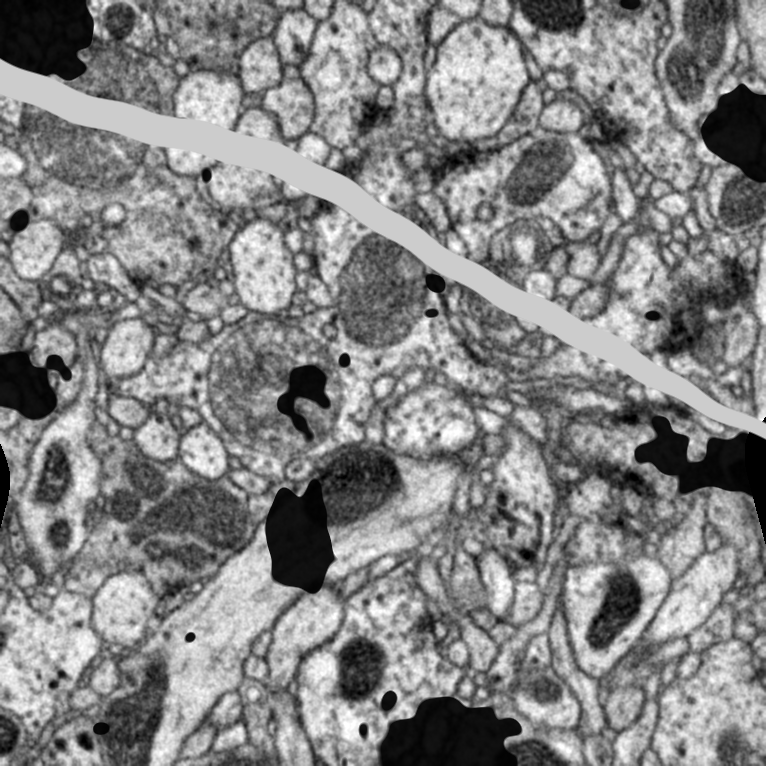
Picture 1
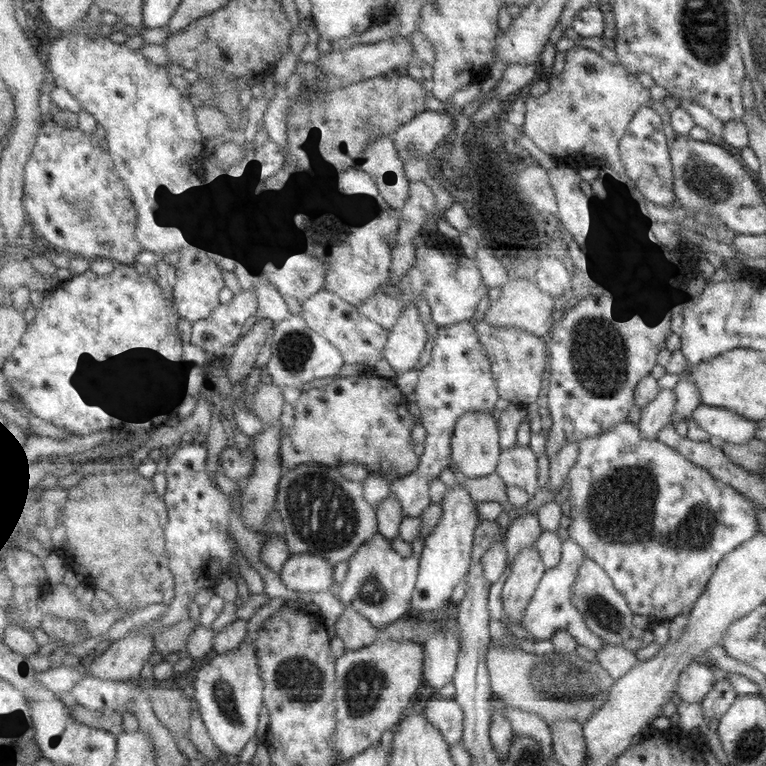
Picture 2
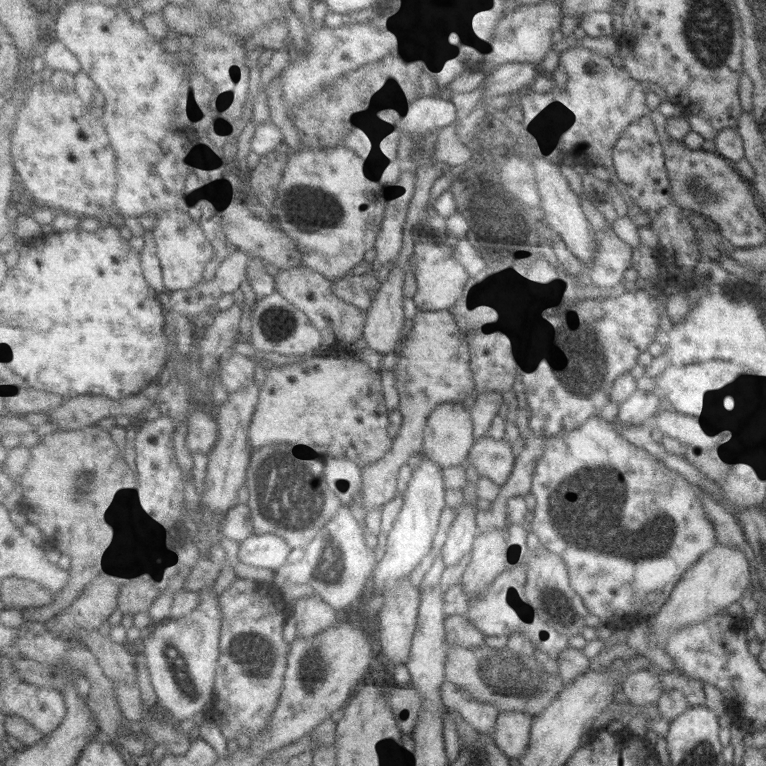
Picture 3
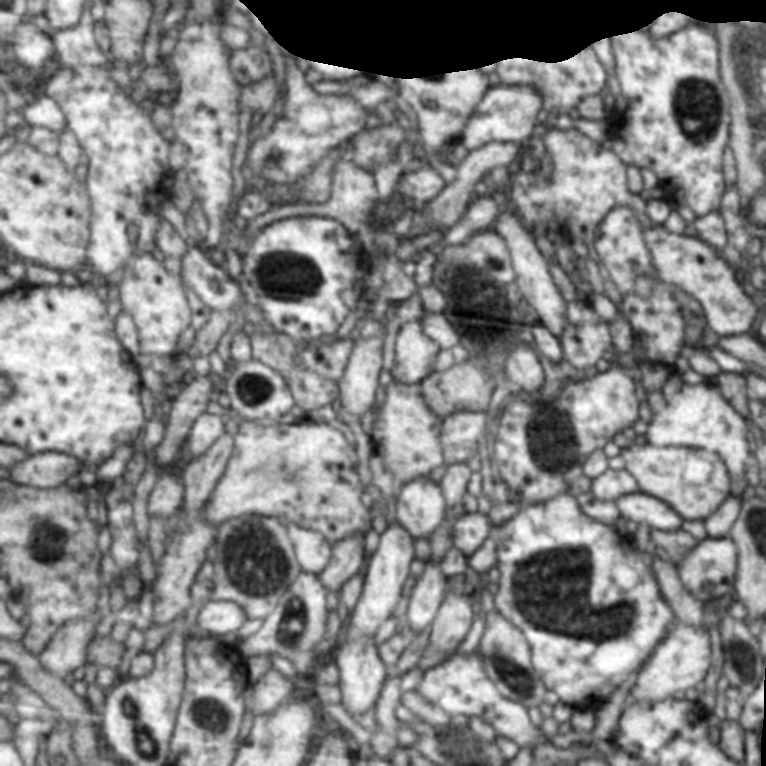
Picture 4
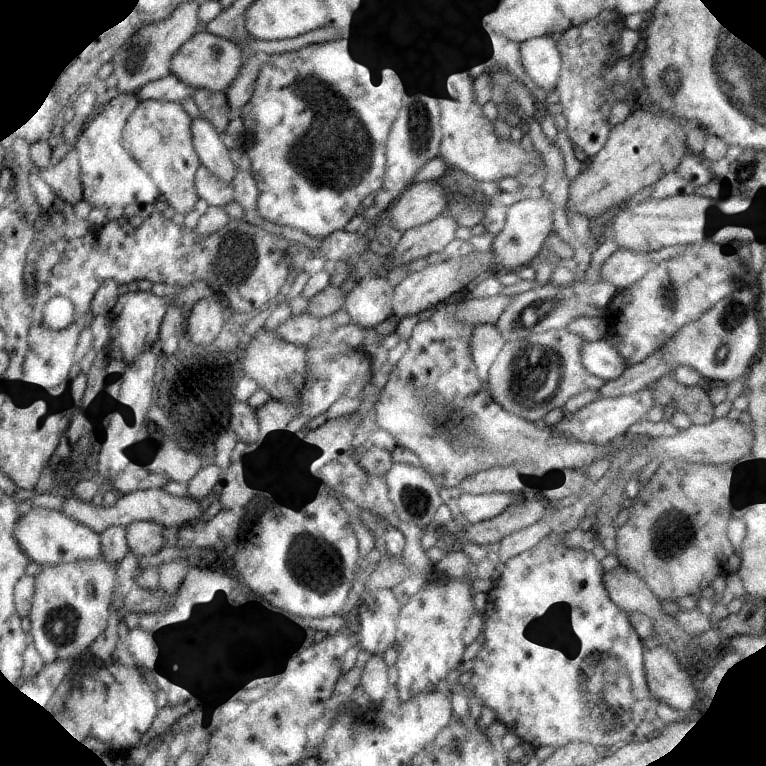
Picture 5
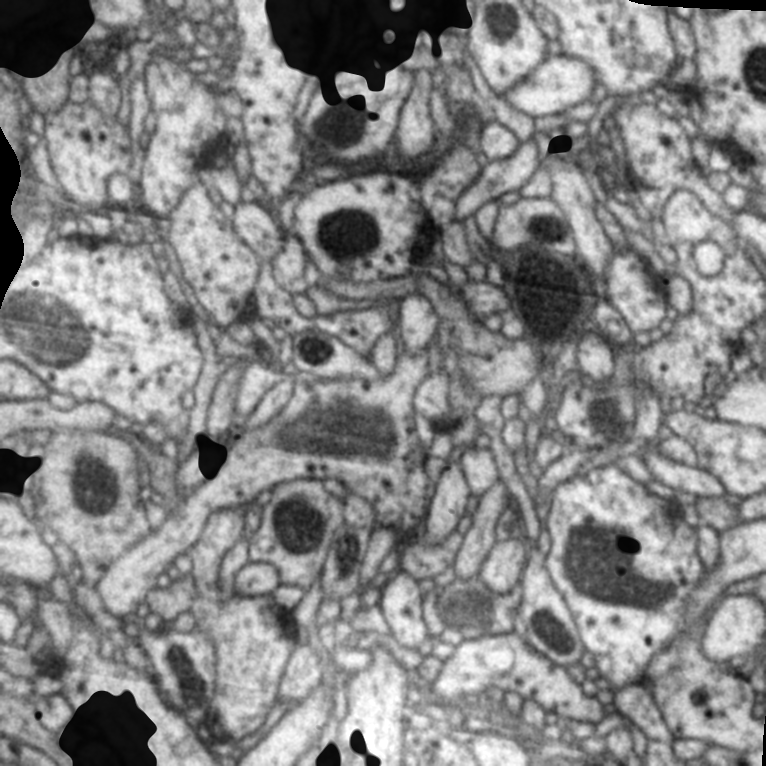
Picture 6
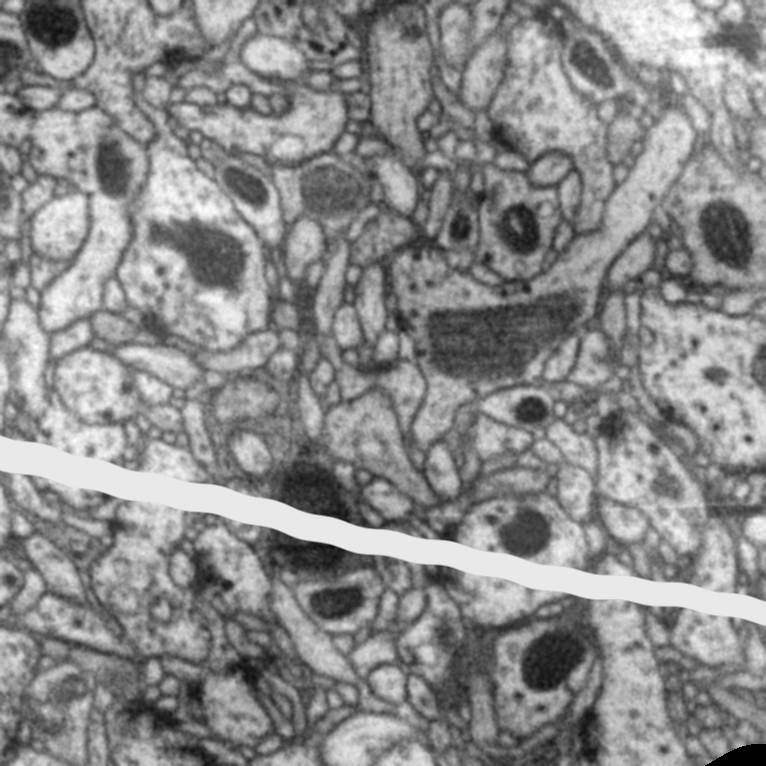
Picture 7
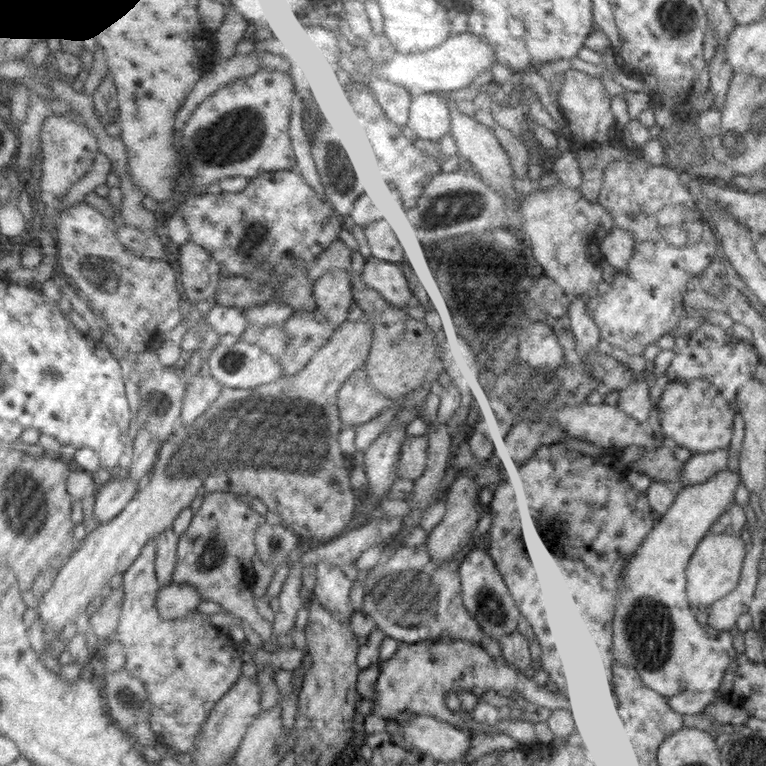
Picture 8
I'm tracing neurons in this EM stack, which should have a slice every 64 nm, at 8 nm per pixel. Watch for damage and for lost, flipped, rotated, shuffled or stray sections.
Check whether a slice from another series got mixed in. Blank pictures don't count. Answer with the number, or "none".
1

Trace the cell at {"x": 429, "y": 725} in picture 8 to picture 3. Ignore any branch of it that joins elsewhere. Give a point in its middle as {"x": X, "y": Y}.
{"x": 512, "y": 734}

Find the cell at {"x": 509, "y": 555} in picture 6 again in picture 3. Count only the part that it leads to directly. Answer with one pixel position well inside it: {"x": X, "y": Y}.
{"x": 487, "y": 562}

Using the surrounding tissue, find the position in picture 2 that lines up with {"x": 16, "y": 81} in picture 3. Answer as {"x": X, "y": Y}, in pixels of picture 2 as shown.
{"x": 16, "y": 126}

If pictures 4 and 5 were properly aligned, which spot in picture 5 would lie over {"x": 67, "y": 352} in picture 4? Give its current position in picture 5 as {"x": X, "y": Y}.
{"x": 527, "y": 655}

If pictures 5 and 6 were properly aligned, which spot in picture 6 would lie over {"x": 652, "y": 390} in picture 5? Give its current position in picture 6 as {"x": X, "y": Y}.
{"x": 207, "y": 587}

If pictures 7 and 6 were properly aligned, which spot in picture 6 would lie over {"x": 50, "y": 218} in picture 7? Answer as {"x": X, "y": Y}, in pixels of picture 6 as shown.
{"x": 747, "y": 633}

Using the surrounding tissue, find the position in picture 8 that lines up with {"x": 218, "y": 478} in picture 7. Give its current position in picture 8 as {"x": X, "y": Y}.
{"x": 575, "y": 316}

